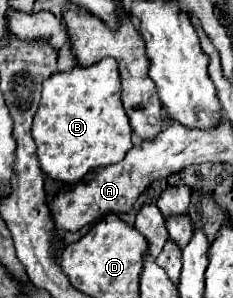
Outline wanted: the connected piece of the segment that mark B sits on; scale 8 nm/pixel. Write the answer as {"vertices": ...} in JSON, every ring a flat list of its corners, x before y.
{"vertices":[[105,58,93,66,73,66,67,72,55,72,43,82,41,102,37,114,33,118,33,140,37,144,37,154,41,162,41,170,57,182,77,184,81,178,99,168,117,164,131,150,131,126,129,118,121,104,121,76,115,58]]}

